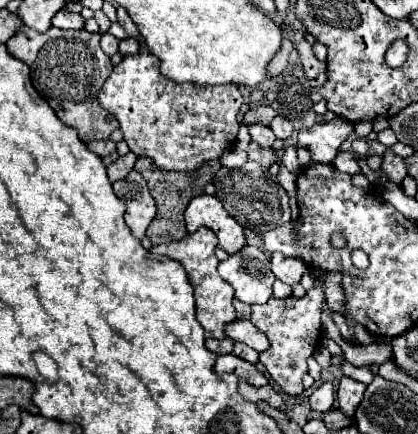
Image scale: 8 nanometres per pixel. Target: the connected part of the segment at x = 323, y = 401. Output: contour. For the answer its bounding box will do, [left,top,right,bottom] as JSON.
[309,383,335,413]

